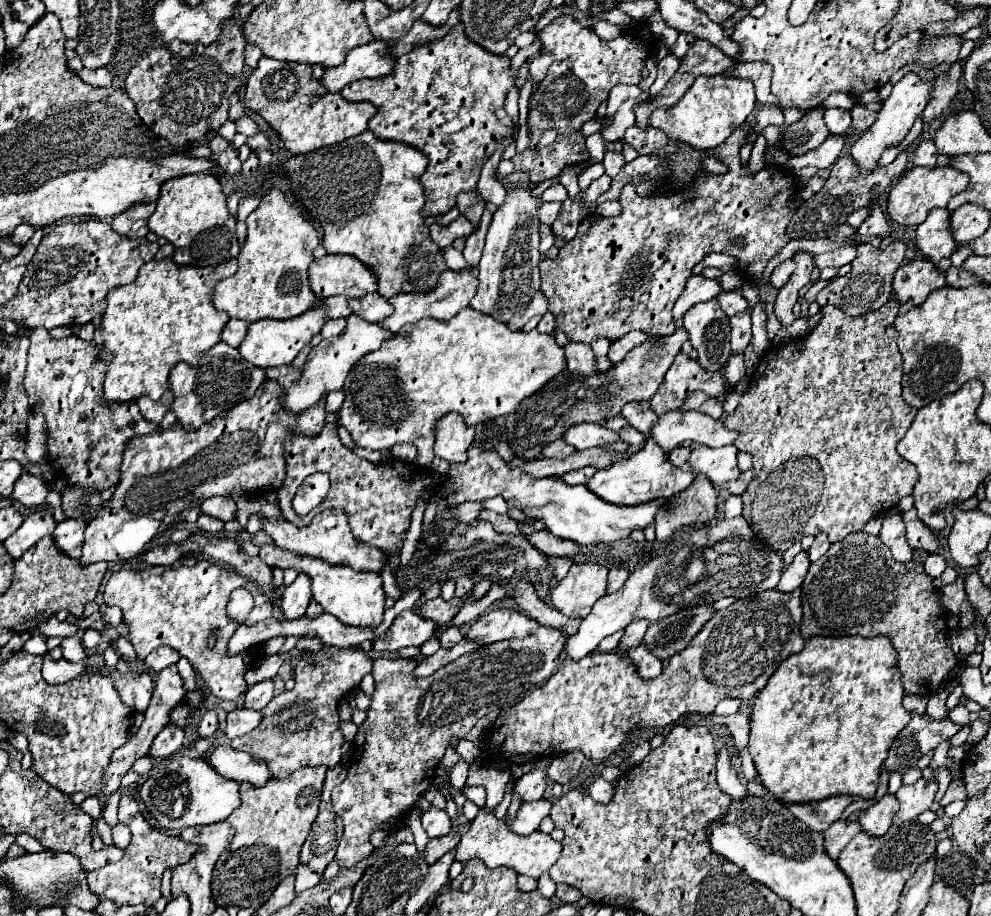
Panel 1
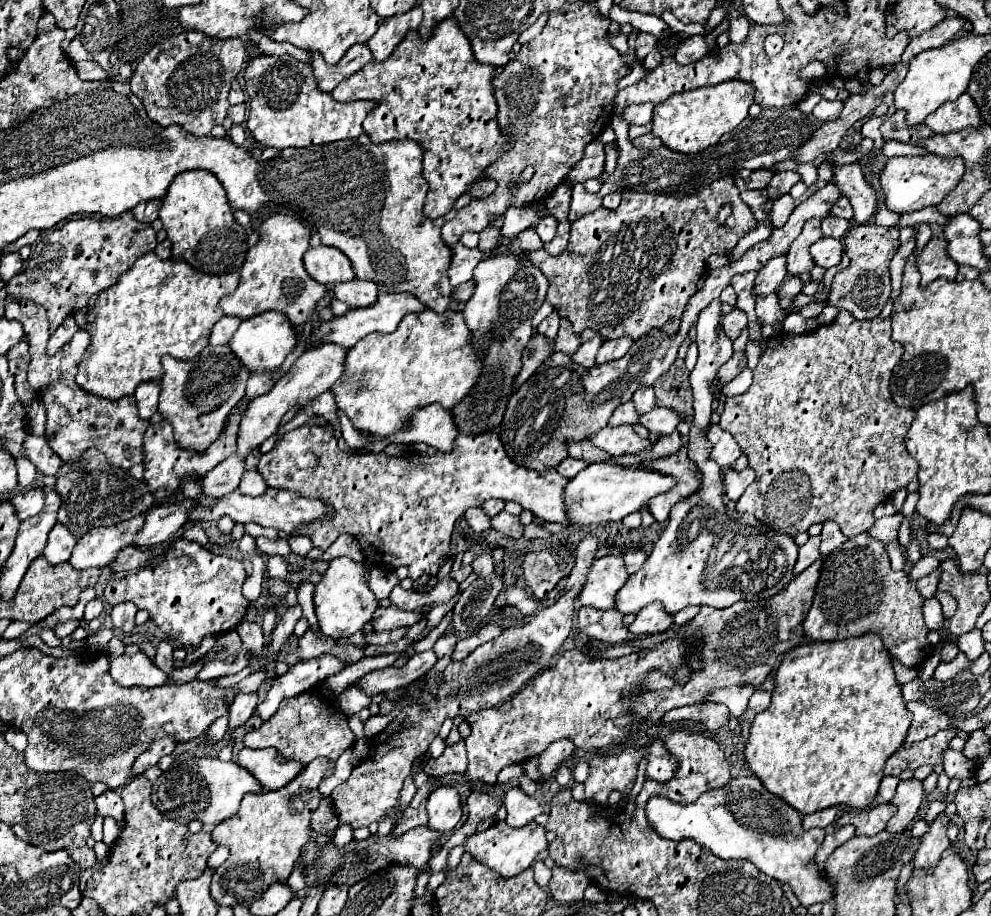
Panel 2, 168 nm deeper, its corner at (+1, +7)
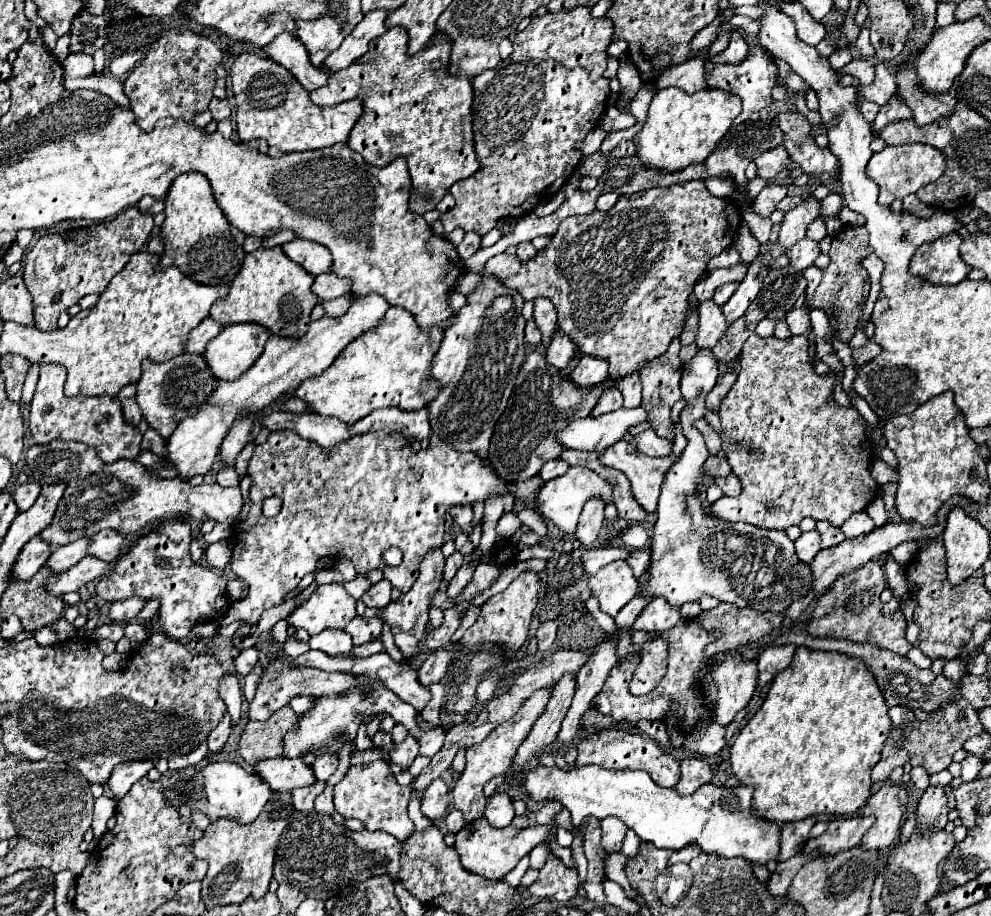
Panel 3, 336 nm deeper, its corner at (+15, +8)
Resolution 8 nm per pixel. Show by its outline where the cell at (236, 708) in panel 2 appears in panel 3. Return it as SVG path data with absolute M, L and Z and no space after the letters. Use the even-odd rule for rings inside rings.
M225 712L225 716L223 716L221 722L217 724L217 728L213 728L213 732L211 732L209 738L207 738L209 752L219 752L219 750L225 746L227 736L229 736L229 730L231 730L231 720L229 720L229 714Z

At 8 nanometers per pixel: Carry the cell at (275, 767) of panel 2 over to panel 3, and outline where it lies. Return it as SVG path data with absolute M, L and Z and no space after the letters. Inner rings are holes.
M279 756L261 760L253 766L253 772L261 776L261 780L265 780L273 790L295 790L315 782L311 766L307 766L301 758Z

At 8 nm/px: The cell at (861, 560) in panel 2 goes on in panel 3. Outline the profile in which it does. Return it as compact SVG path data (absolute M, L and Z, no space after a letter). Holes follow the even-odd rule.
M869 562L865 568L857 572L847 572L839 576L831 588L827 588L815 602L811 618L807 622L807 634L811 636L829 636L829 638L845 638L853 642L873 642L881 644L881 648L905 656L911 650L911 644L905 640L907 620L901 610L885 616L883 602L879 600L881 592L887 588L885 572L879 562Z

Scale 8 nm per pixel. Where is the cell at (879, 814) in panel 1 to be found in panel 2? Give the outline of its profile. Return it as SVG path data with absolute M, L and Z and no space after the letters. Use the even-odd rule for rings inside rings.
M883 803L877 807L871 807L867 811L851 811L845 813L835 821L835 827L853 825L855 835L877 835L885 829L887 821L895 815L895 807L891 803Z

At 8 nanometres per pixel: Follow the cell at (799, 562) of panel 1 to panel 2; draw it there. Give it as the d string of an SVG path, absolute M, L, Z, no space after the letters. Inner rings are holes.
M809 537L809 541L803 547L799 547L799 559L795 563L795 575L803 573L811 563L815 563L821 557L819 545L821 545L821 537Z

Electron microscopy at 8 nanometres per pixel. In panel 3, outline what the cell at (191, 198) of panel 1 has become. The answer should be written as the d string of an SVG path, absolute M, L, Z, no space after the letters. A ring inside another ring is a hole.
M187 172L173 180L165 196L165 222L161 238L165 252L161 266L177 266L185 276L199 284L231 284L241 270L245 252L229 232L229 222L213 198L211 184L199 172Z

